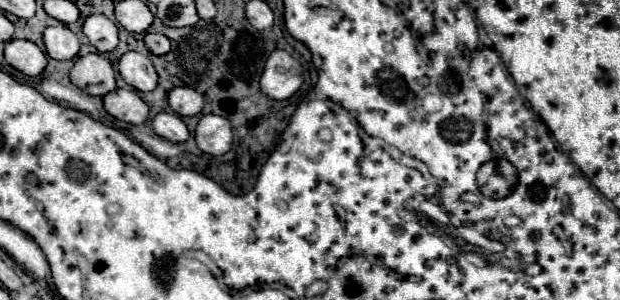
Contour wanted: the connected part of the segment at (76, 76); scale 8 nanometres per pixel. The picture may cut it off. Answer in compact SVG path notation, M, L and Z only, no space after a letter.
M91 53L75 61L71 69L71 83L77 85L81 91L99 97L117 89L113 67L109 59L101 57L99 53Z

